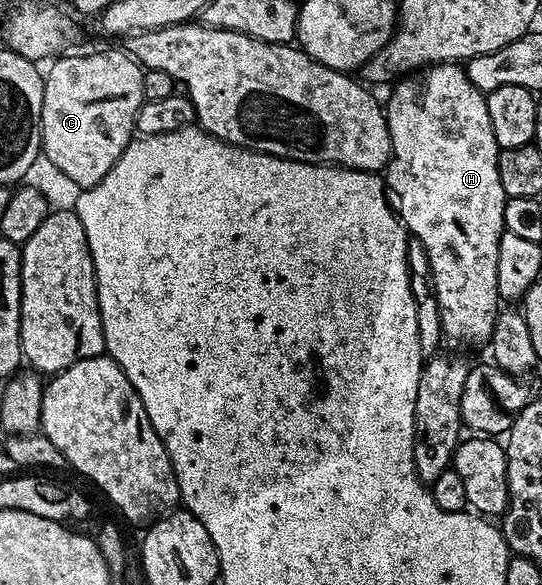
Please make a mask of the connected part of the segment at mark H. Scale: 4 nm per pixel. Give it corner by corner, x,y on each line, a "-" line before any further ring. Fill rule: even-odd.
459,63
431,65
423,76
421,84
415,84
412,78
401,79
391,89
393,92
388,104
386,100
392,143
392,157
388,159
386,169
386,188
398,205
400,223
426,250
432,271
432,291
438,302
445,337
460,344
484,346
489,343
496,316
502,307
498,294
498,242
505,232
506,199
502,178
498,178
502,149
494,138
494,126
490,126
487,95
470,82
467,71

